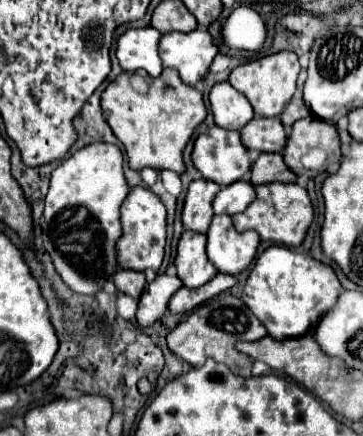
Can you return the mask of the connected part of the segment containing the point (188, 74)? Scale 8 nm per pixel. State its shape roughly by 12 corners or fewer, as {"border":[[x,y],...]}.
{"border":[[207,31],[165,33],[159,57],[195,85],[217,45]]}

